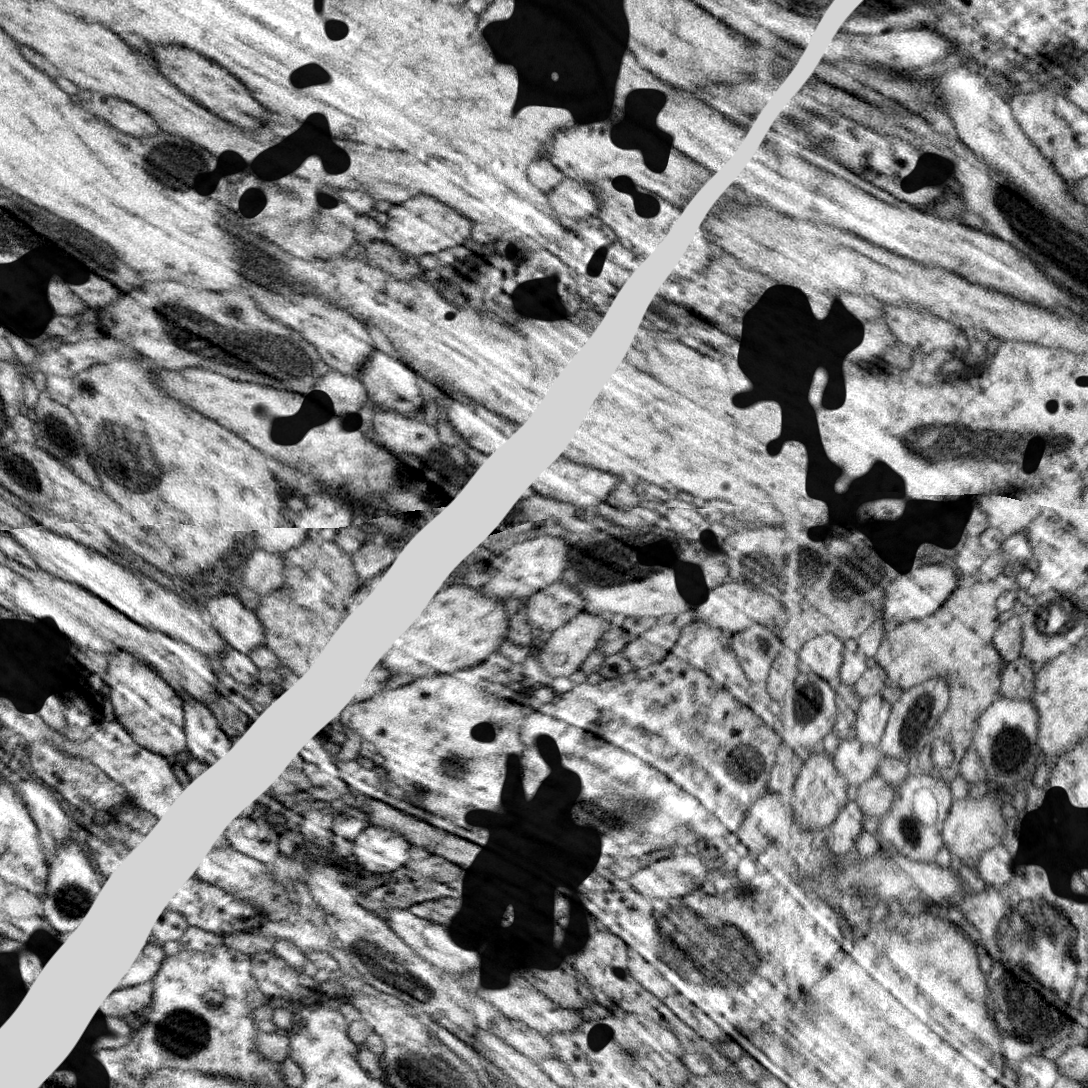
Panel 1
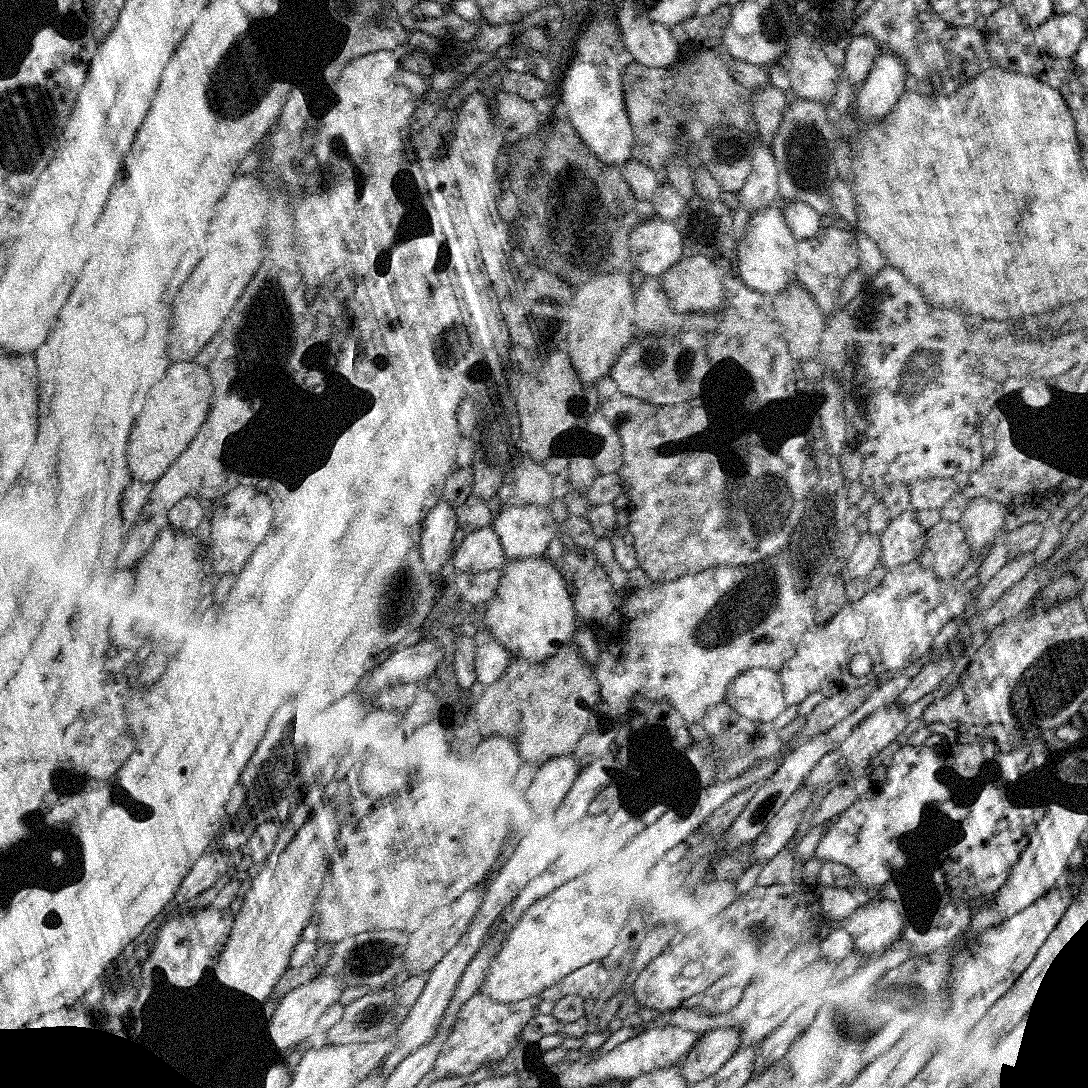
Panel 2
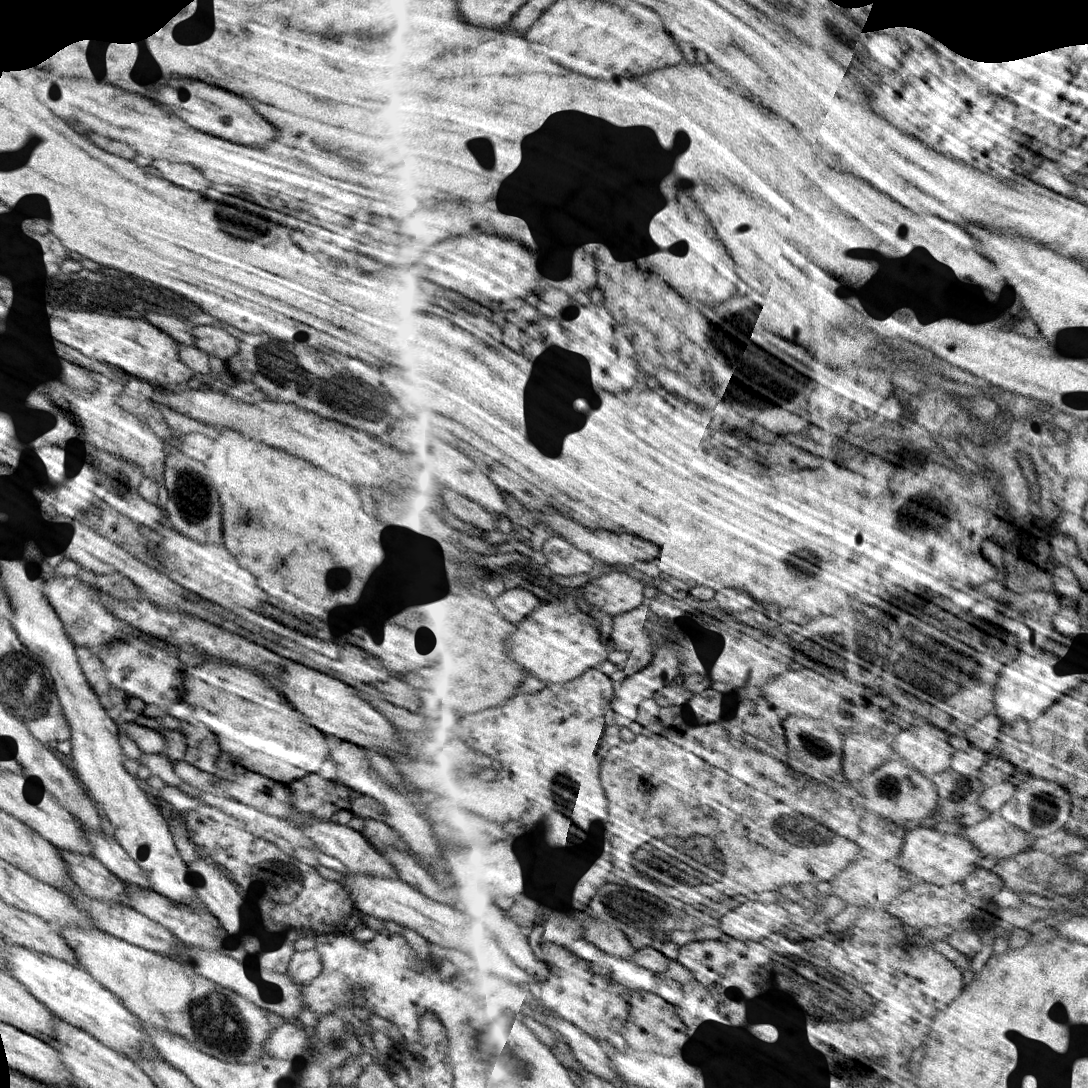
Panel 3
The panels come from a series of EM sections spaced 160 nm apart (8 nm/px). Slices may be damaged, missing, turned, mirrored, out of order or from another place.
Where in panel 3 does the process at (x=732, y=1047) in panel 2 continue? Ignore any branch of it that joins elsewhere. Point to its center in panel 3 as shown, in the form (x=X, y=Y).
(x=40, y=765)

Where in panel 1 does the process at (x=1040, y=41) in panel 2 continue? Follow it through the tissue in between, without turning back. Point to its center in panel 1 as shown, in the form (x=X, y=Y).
(x=1037, y=1076)

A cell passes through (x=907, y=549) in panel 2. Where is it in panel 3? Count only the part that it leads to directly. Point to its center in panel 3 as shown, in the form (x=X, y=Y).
(x=636, y=979)

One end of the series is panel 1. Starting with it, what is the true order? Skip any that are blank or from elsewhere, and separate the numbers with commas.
1, 3, 2

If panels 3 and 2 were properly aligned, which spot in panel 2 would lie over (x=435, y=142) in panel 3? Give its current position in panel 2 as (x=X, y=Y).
(x=18, y=621)

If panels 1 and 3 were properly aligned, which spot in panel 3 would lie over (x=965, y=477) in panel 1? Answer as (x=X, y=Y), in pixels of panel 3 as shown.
(x=966, y=555)

